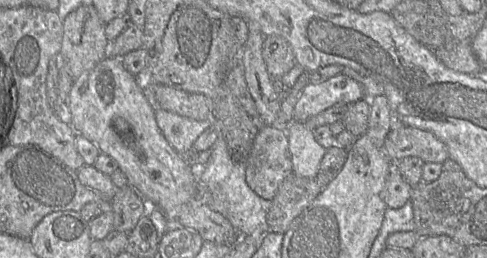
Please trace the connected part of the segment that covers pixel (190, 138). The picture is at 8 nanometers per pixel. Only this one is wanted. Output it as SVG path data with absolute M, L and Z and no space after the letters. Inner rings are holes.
M156 108L155 119L166 140L181 155L190 150L196 139L212 126L210 119L196 121L161 108Z

